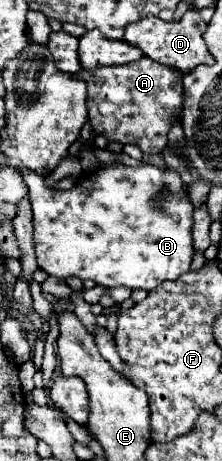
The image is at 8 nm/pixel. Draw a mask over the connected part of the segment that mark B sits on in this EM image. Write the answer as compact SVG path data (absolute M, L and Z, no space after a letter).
M141 163L139 167L127 165L99 165L97 169L83 171L77 183L67 189L45 187L43 177L28 169L21 170L23 181L29 187L33 207L33 241L39 267L57 279L79 277L91 279L103 287L129 287L129 289L155 289L167 279L177 279L187 273L195 253L193 247L193 203L183 189L181 175L169 167Z

